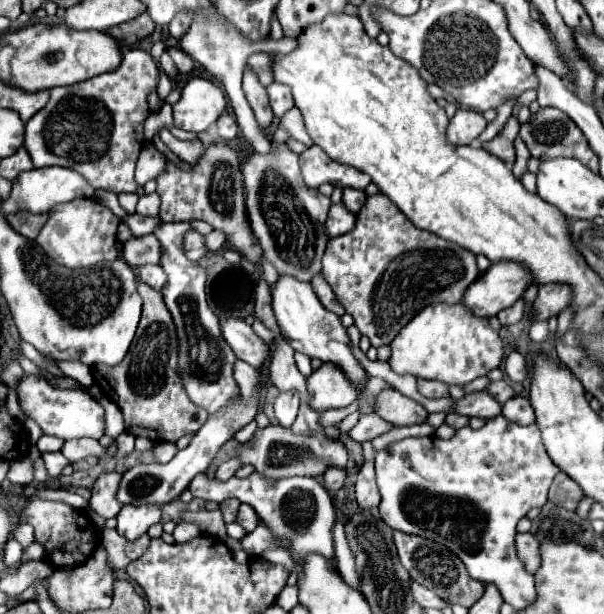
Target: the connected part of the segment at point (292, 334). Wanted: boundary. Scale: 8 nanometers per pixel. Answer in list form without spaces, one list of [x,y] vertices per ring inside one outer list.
[[[278,276],[278,280],[272,286],[272,310],[274,310],[274,316],[282,330],[282,336],[286,338],[286,342],[290,342],[290,346],[296,352],[302,352],[310,358],[320,358],[322,362],[332,362],[332,364],[340,366],[346,372],[346,376],[352,382],[356,382],[360,394],[364,392],[364,384],[366,384],[368,376],[360,368],[358,360],[354,358],[354,354],[350,350],[350,340],[346,336],[346,328],[340,324],[338,316],[328,312],[320,304],[310,282],[300,282],[294,276]]]

